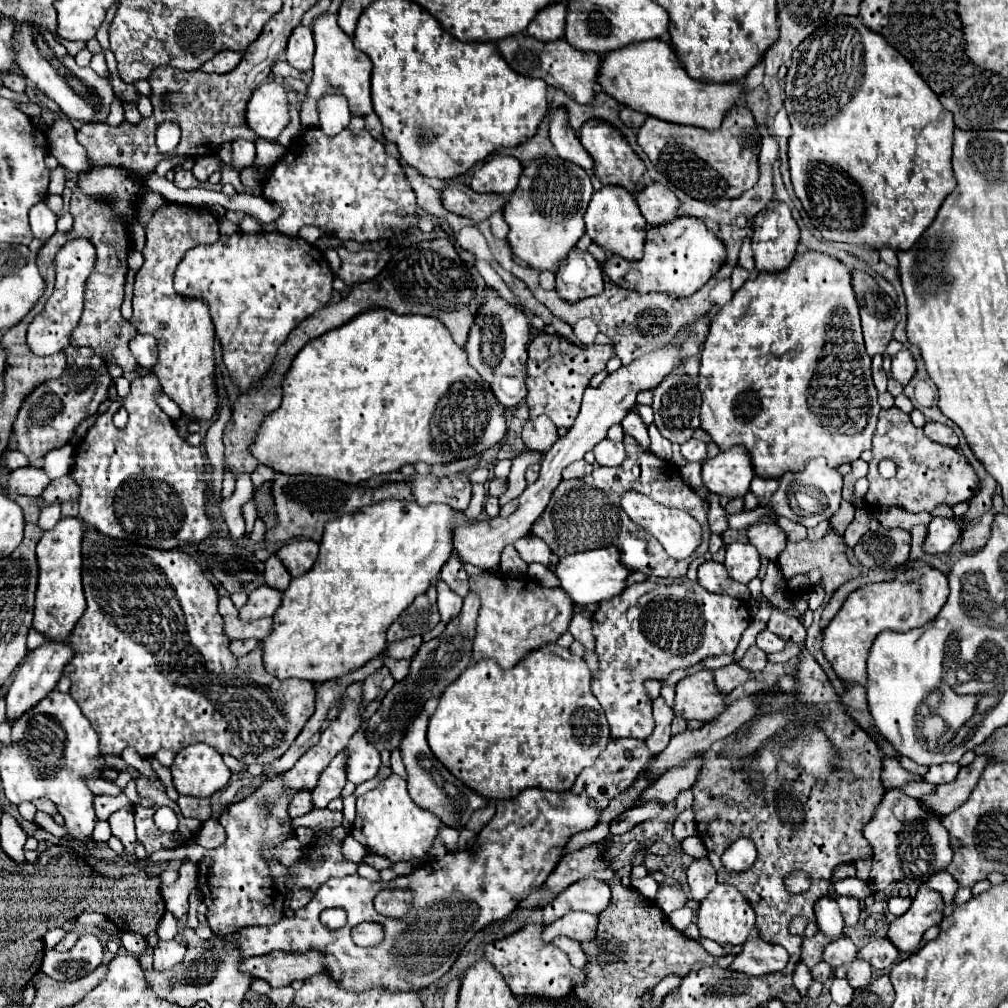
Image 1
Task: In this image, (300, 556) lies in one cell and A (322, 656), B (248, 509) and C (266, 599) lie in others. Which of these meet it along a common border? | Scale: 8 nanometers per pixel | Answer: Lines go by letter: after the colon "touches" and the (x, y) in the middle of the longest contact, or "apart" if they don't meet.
A: touches (312, 565)
B: apart
C: apart

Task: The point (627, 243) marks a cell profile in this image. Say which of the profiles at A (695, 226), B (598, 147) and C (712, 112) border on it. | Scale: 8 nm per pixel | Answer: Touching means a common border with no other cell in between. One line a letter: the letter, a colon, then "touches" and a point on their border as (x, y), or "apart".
A: touches (628, 259)
B: touches (620, 186)
C: apart

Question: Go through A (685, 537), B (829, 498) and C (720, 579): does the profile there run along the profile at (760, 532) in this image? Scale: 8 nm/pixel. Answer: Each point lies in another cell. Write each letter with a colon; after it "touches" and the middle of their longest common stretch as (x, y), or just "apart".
A: apart
B: touches (753, 522)
C: apart

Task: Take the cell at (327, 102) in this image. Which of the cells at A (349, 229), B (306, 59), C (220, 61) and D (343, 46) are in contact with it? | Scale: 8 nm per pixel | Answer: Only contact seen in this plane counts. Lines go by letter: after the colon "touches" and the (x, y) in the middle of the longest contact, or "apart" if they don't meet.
A: touches (330, 136)
B: apart
C: apart
D: touches (332, 94)

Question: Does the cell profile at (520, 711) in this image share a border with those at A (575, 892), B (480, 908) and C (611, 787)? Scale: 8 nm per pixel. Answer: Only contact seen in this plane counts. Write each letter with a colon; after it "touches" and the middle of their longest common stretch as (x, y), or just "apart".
A: apart
B: touches (536, 788)
C: touches (591, 764)

